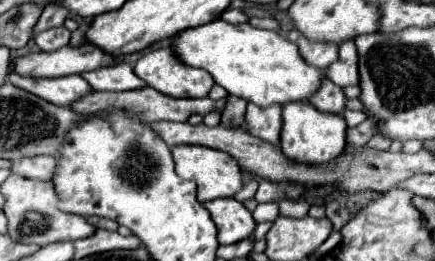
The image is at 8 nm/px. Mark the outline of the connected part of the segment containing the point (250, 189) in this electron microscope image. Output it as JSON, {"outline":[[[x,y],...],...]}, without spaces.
{"outline":[[[243,172],[243,181],[243,188],[235,196],[235,199],[242,203],[247,199],[253,198],[259,186],[255,175],[248,172]]]}

